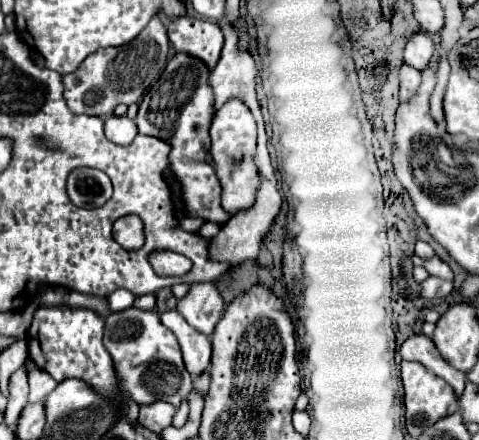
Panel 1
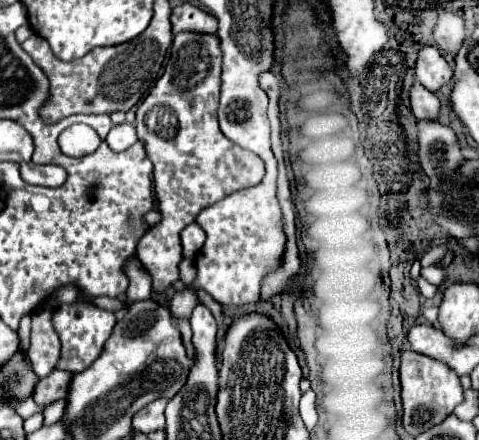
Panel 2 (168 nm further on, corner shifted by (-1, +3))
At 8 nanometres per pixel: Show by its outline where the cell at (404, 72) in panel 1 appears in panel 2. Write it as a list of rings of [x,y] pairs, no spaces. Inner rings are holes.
[[[418,82],[412,86],[412,112],[416,118],[420,120],[438,120],[440,114],[440,100],[434,92],[428,92],[424,86],[420,86]]]

